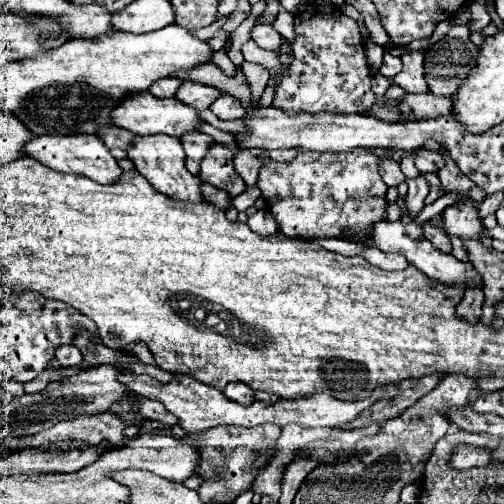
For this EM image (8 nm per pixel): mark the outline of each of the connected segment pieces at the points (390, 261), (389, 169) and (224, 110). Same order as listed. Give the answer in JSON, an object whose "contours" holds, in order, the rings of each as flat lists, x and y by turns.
{"contours":[[[364,246,362,256,364,256,372,266,382,268,382,270,404,270,404,268,408,266,408,262,406,262,404,256,382,252,382,250,378,250,376,246]],[[388,158,382,160,380,174,382,174,382,180,384,180,388,186,398,186,400,182,406,180,406,176,402,174,398,162,396,162,396,160,388,160]],[[222,94,212,106,210,110,220,118,220,120,238,120,246,114,246,108,242,106,242,102,238,102,238,98,230,96,230,94]]]}

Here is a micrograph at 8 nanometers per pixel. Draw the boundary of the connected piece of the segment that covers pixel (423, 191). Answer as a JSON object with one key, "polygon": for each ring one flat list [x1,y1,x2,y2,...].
{"polygon":[[418,176,418,178,414,178,414,180,406,180,408,182,408,194,406,194,406,198,404,198,404,206,406,206,406,210,402,210,402,216,408,216,408,218,416,218,420,212,422,212,422,208,426,206,426,196,428,196,428,182,422,178,422,176]]}

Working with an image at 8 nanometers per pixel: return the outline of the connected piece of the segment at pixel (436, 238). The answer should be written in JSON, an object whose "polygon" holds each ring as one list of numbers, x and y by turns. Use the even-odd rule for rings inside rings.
{"polygon":[[426,220,426,222,422,224,422,230,424,230,424,238,430,240,438,250,442,250,442,252,452,252,450,238,446,236,446,232,444,232,438,224,434,224,432,220]]}

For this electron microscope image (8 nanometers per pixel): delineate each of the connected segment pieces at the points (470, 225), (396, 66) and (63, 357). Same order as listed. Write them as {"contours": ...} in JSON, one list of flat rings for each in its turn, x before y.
{"contours":[[[472,204,448,206,442,214,442,220,444,220,444,230,450,236,456,236,460,240,480,238,484,234,484,226,480,224,478,208]],[[386,52,386,54,384,54,384,64,382,64,380,72,382,72,386,78,394,78,400,70,402,70,400,58,394,58,390,52]],[[68,344,68,346,60,346,56,350,56,360,60,362,60,366,68,368,68,366,80,366,84,358,82,358,82,352,76,346]]]}

